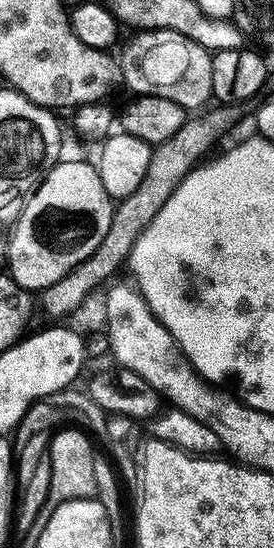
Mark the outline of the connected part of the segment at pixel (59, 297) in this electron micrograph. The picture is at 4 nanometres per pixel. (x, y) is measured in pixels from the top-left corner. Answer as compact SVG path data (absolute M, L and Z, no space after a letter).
M208 109L206 112L199 112L188 117L177 128L177 132L173 136L152 149L149 169L145 172L145 177L141 180L137 192L122 199L114 207L109 232L105 232L105 240L101 240L101 244L97 244L97 248L84 262L74 266L65 276L61 276L61 280L57 280L57 284L49 284L49 288L41 291L38 295L39 306L51 317L51 320L67 320L74 310L79 310L86 304L87 297L98 286L106 287L116 277L114 274L122 266L124 269L125 263L130 259L131 249L135 247L135 241L141 236L141 232L145 232L145 228L149 228L153 216L157 216L157 212L161 212L165 200L169 200L169 196L173 196L175 189L182 184L183 177L191 173L212 153L212 151L210 152L211 145L230 128L231 114L227 111L230 109L215 109L219 110Z

